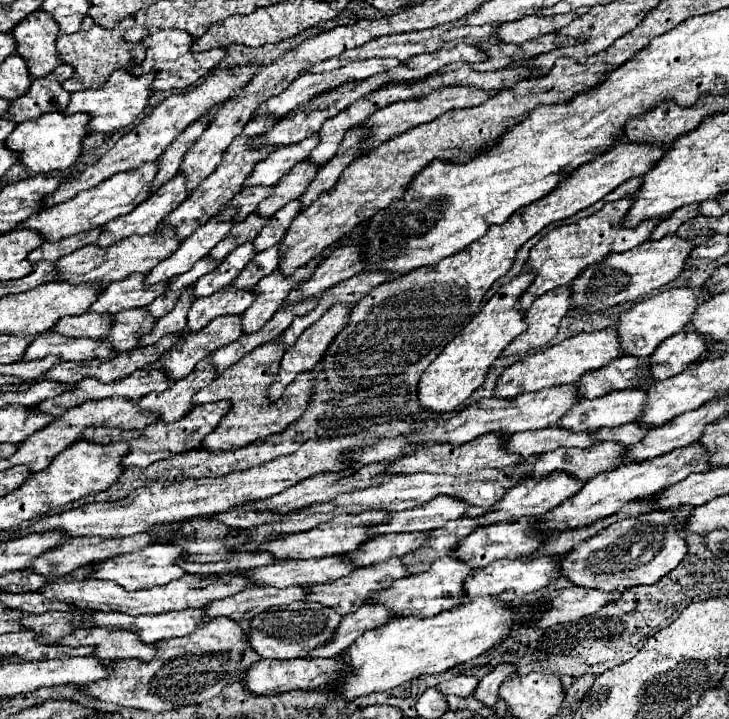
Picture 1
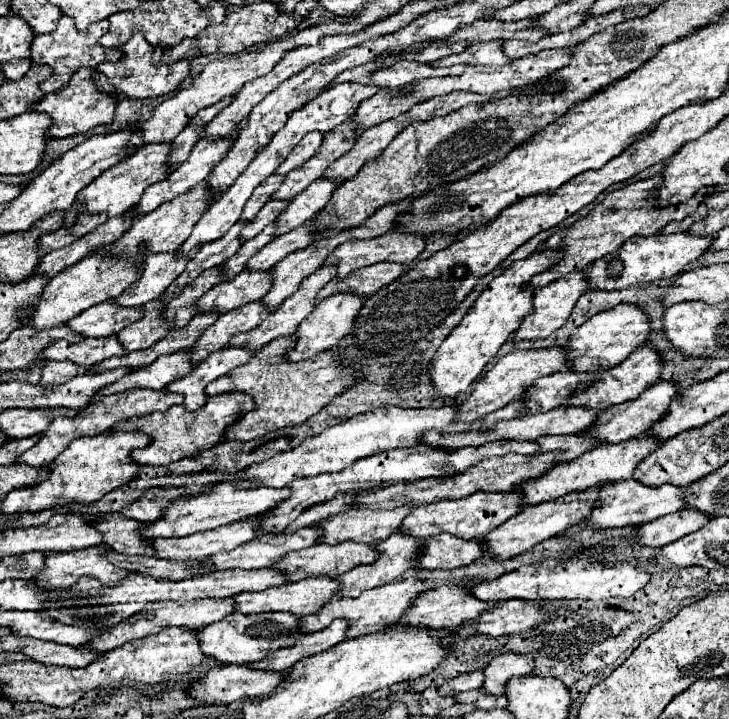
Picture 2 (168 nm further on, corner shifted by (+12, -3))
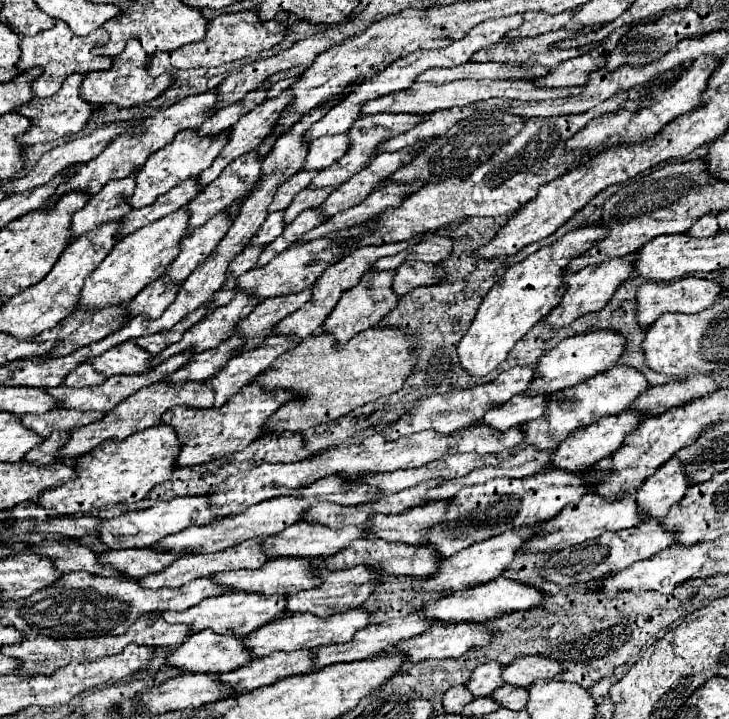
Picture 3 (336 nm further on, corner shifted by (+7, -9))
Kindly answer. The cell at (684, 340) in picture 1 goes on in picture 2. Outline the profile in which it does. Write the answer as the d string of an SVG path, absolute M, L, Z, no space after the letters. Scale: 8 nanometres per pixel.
M642 345L636 351L632 351L632 355L628 355L628 359L624 359L620 365L616 365L608 373L602 373L598 379L594 379L592 387L588 387L588 391L584 391L584 395L576 395L576 399L570 399L566 403L566 407L574 407L574 405L576 407L600 407L600 411L604 411L612 405L632 401L642 391L646 391L648 387L652 387L654 383L660 381L660 371L662 371L660 355L652 347Z

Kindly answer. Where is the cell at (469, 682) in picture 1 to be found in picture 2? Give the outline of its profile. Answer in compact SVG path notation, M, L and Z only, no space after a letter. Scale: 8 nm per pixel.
M472 671L472 673L464 673L458 675L456 679L446 683L448 693L462 693L462 691L472 691L472 689L480 689L484 685L484 671Z

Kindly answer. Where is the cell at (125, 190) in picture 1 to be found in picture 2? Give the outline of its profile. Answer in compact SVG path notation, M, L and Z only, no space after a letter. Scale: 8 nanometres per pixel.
M146 143L134 155L130 155L128 159L124 159L124 161L112 165L110 169L106 169L98 179L94 179L88 187L84 187L80 191L76 203L66 211L66 219L64 219L62 227L70 229L76 223L80 201L94 215L98 215L98 213L106 213L108 217L124 215L128 209L132 209L142 199L142 193L144 193L146 187L150 187L150 183L158 183L172 173L172 169L168 167L168 151L170 149L172 149L172 143Z

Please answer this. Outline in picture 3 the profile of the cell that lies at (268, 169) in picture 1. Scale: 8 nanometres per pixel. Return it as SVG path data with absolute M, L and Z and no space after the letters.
M333 135L333 137L319 137L309 145L307 159L301 167L301 171L317 171L333 165L337 159L341 159L347 151L347 135Z

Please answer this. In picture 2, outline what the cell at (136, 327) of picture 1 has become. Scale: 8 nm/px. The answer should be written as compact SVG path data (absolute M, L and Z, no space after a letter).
M160 299L146 303L144 317L136 323L130 323L128 327L124 327L120 331L118 339L128 353L136 351L136 349L152 347L172 329L172 327L168 327L168 323L164 323L164 307L166 305Z

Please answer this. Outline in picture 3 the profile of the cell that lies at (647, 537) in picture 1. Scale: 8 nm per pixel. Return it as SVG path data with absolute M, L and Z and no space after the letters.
M497 577L493 581L487 581L483 585L465 589L465 591L455 591L439 601L429 601L423 607L423 613L429 613L429 617L437 617L439 621L447 623L457 623L457 621L489 621L497 619L503 615L511 615L513 611L527 611L531 607L537 607L545 601L545 593L535 589L533 585L513 581L507 577Z

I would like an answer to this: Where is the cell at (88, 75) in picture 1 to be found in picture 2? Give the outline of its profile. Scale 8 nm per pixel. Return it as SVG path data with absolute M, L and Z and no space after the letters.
M62 17L56 31L46 33L46 35L34 35L34 41L30 45L30 59L34 63L46 63L48 67L52 67L52 77L48 77L46 81L40 83L42 93L52 93L60 87L64 87L70 79L70 75L80 69L80 67L98 67L104 61L118 61L120 59L120 51L118 49L108 49L98 45L98 39L108 31L108 21L100 21L100 23L92 23L86 31L78 31L74 27L74 21L70 17Z

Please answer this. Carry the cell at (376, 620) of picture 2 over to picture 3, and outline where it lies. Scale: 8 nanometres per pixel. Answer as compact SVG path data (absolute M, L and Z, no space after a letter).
M355 607L347 613L337 613L331 617L317 617L313 613L293 613L279 621L271 621L269 625L263 625L261 629L253 631L247 637L247 647L253 653L253 657L265 657L273 651L297 651L303 647L315 649L319 645L331 645L331 643L349 643L353 641L355 633L359 629L365 629L369 625L369 609Z

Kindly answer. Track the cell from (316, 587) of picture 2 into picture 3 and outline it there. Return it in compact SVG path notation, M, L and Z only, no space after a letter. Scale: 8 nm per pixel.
M231 591L225 595L217 595L217 597L207 597L205 601L189 607L187 611L181 613L163 613L165 621L169 623L185 623L191 627L191 631L203 631L203 629L213 629L215 633L221 635L229 635L229 631L233 635L249 635L253 631L257 631L259 627L267 625L269 621L275 621L279 617L285 617L287 605L287 597L283 595L271 595L265 597L261 593L245 593L245 591Z

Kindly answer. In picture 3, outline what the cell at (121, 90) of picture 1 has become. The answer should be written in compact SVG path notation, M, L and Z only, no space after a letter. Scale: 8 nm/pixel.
M73 73L65 79L65 85L53 97L45 97L45 99L33 97L33 101L29 101L29 105L21 105L21 109L17 109L17 113L25 115L33 121L33 129L29 129L29 133L25 133L25 137L21 137L21 145L29 147L35 143L47 143L47 141L55 141L61 137L77 135L87 125L87 121L93 115L93 105L89 101L81 99L81 95L79 95L83 79L85 79L85 75Z

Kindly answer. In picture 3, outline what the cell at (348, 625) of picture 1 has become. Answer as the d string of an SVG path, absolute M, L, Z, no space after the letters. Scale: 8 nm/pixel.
M299 649L293 653L271 653L267 657L255 659L249 665L221 673L219 679L233 685L237 693L255 691L263 685L273 685L277 679L297 673L309 673L313 669L315 651L313 649Z

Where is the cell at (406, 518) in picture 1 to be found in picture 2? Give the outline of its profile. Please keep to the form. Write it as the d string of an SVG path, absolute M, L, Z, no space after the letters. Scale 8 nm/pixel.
M412 503L392 509L392 511L352 509L344 515L336 515L334 519L322 519L320 523L314 523L314 527L320 527L324 531L324 539L320 539L320 541L324 541L328 545L336 545L336 543L344 543L344 541L376 545L378 541L384 541L392 533L396 533L402 519L412 509L416 509L416 505L412 505Z

